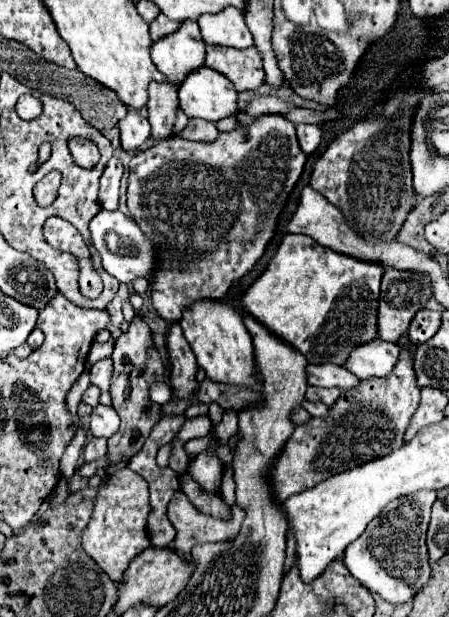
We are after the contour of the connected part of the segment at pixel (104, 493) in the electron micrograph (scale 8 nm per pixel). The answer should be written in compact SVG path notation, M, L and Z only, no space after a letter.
M127 466L115 470L101 482L99 494L97 494L95 506L93 506L93 516L81 532L81 544L83 544L85 554L89 558L93 558L97 562L97 566L111 580L119 582L123 578L123 572L129 566L129 562L139 552L149 548L149 540L147 540L147 532L145 532L149 510L151 510L151 506L149 506L149 490L147 490L145 478L139 476L137 472L129 470Z

